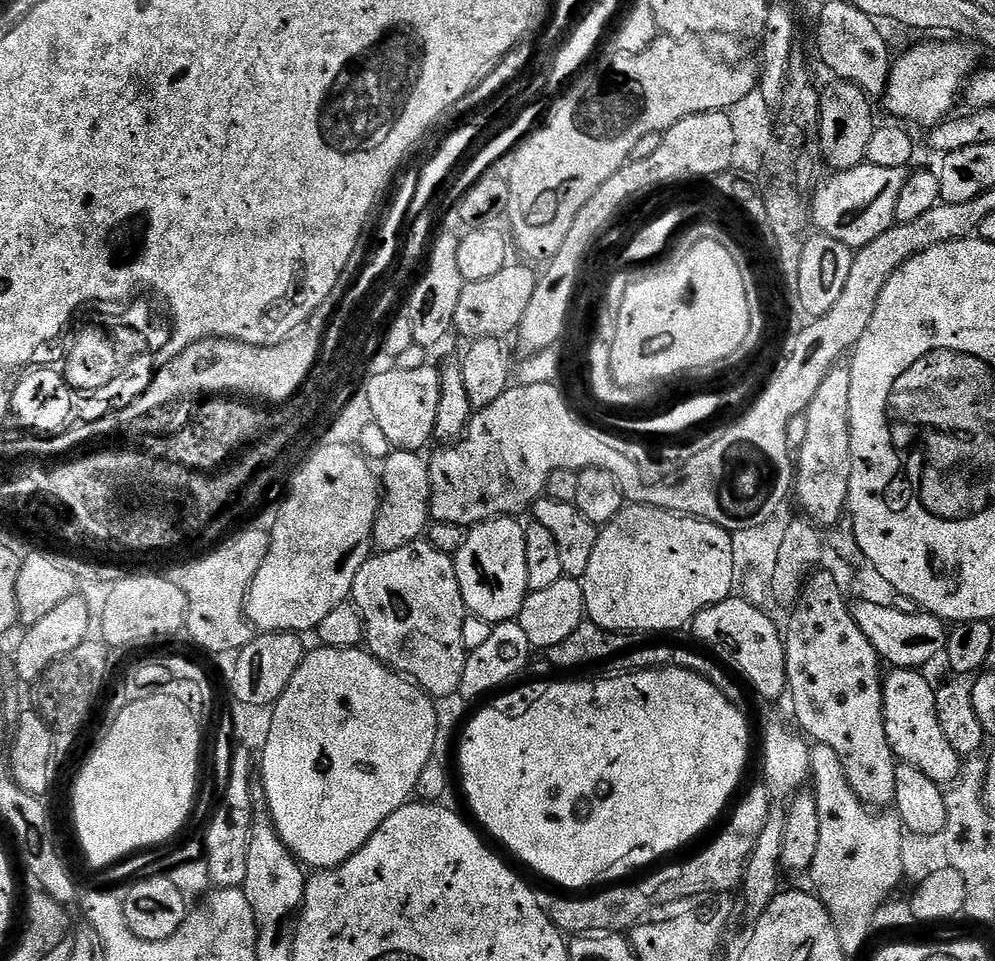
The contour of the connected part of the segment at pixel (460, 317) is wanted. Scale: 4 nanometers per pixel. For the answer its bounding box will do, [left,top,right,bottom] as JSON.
[454,262,538,341]

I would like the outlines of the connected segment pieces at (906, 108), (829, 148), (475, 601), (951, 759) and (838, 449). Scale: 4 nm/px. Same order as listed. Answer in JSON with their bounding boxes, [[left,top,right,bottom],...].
[[882,43,978,130],[820,82,874,173],[454,518,529,626],[883,668,962,786],[794,363,852,526]]

